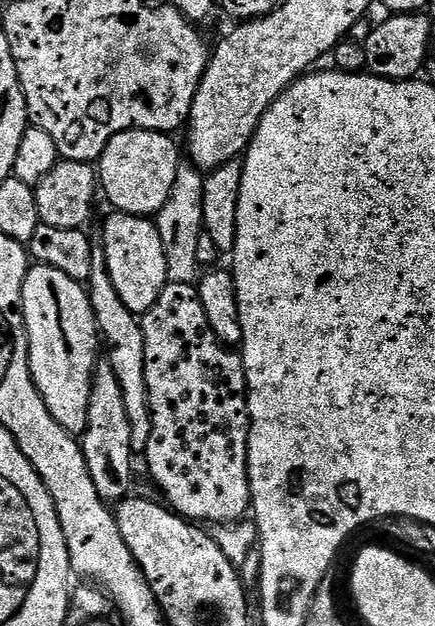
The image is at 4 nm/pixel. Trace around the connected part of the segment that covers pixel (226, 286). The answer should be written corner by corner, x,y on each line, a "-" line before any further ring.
183,160
177,166
175,183
171,195
167,198
160,212
155,215
157,231
163,242
164,255
167,256
168,282
194,283
199,292
199,300
203,304
203,312
207,312
207,324
211,332
230,348
240,347
243,328
239,324
239,304
235,296
235,284
232,273
228,269
209,268
201,279
196,279
201,265
197,260
197,243
204,231
203,196
205,195
205,176
192,163

